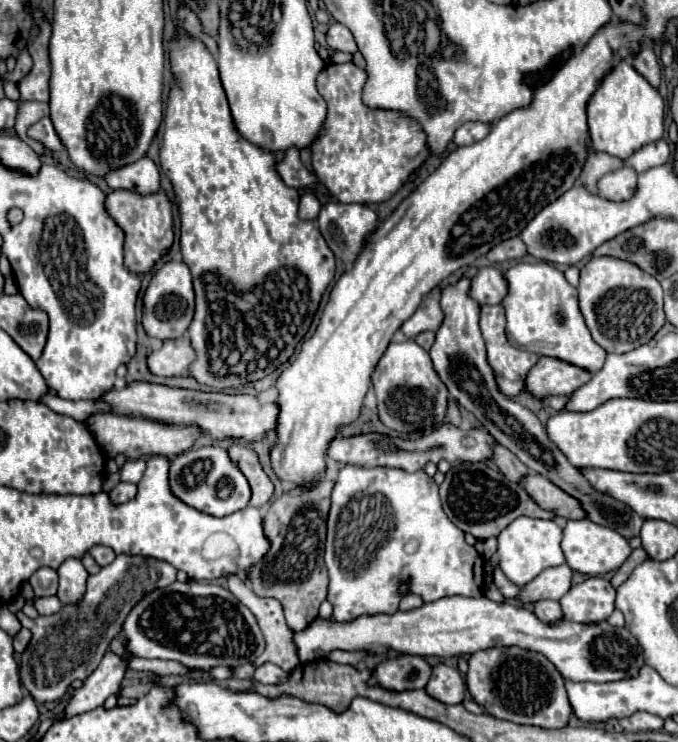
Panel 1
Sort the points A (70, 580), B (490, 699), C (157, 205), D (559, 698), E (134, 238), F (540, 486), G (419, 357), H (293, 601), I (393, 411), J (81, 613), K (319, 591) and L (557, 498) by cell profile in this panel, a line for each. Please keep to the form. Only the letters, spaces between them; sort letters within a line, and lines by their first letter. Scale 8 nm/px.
A
B D
C E
F L
G I
H K
J

